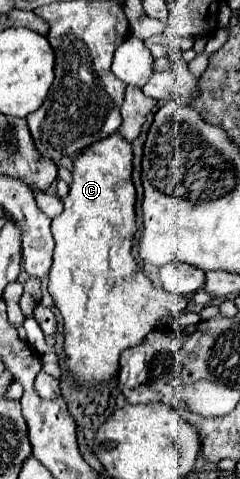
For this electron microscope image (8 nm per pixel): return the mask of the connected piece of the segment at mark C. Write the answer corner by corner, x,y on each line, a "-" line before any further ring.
119,133
81,151
73,159
69,193
61,199
63,213
51,225
55,253
49,293
65,323
67,369
87,389
95,389
99,381
109,381
119,369
123,349
139,345
161,317
177,319
189,303
181,295
155,289
131,257
131,239
137,231
131,159
131,143

